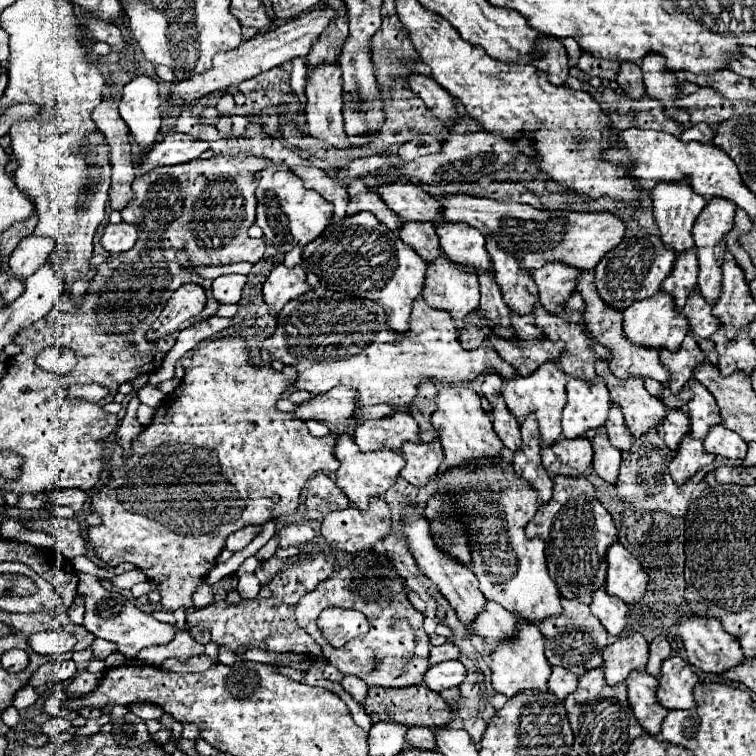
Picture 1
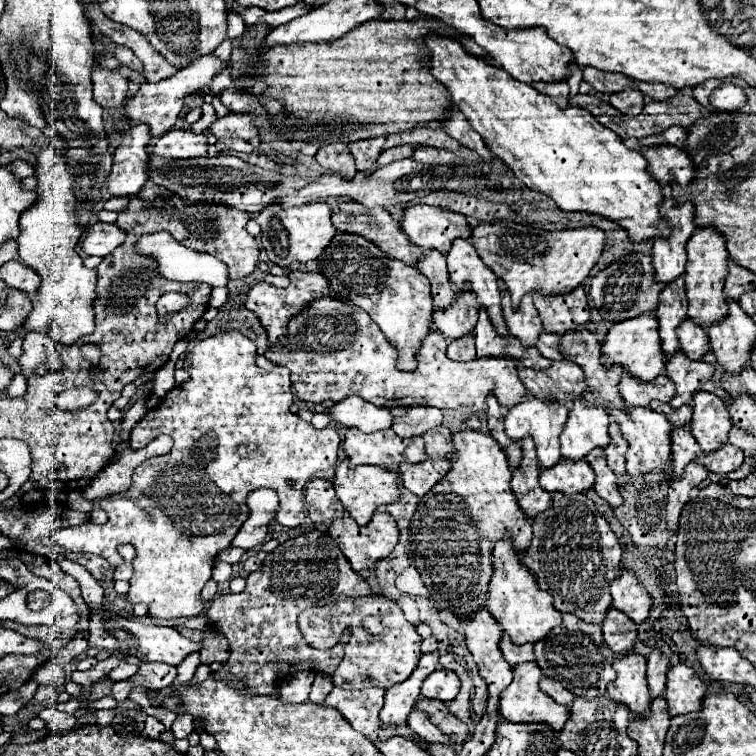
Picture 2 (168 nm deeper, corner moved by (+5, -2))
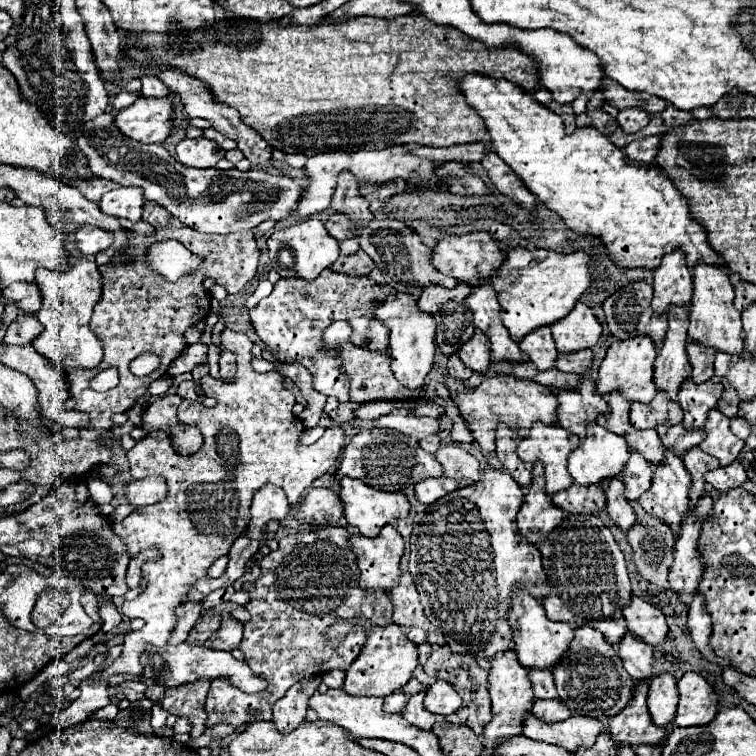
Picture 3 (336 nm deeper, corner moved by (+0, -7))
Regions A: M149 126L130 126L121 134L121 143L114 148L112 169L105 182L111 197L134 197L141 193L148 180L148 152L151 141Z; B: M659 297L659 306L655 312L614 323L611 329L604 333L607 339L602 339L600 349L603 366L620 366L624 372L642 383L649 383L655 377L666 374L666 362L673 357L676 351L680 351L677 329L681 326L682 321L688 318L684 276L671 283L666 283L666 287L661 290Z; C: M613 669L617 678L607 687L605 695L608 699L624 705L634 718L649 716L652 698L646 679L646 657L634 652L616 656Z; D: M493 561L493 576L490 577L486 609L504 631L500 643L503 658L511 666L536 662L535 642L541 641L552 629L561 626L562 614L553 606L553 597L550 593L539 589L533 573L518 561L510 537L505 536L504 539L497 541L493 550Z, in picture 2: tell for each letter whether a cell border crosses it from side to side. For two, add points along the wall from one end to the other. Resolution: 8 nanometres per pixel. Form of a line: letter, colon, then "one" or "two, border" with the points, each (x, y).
A: one
B: two, border (653, 313), (657, 322), (660, 349), (665, 362)
C: one
D: two, border (504, 634), (515, 644), (533, 644)

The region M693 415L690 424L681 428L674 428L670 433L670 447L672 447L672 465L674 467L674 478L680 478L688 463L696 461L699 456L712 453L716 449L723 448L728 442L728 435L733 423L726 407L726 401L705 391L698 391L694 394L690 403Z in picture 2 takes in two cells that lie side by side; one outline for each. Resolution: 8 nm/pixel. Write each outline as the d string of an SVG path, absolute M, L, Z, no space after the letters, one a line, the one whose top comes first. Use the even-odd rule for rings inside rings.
M705 391L694 394L690 403L693 415L690 422L691 434L703 449L704 454L723 448L733 423L726 401Z
M690 424L673 429L670 433L670 447L672 447L674 478L680 478L688 463L704 455L703 449L691 434Z

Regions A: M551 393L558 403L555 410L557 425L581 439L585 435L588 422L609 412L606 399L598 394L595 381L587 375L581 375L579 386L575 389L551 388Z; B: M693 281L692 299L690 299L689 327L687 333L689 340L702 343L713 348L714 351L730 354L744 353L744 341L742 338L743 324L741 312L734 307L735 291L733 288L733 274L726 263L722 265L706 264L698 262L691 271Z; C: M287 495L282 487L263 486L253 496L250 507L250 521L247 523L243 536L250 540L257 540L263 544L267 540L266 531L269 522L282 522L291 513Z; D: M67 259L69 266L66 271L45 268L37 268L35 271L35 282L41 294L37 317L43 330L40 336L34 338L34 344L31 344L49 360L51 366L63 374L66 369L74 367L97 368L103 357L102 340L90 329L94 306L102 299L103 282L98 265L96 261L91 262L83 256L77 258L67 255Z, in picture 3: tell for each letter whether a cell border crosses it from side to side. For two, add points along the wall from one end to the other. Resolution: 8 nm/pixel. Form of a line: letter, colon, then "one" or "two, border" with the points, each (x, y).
A: one
B: one
C: one
D: one

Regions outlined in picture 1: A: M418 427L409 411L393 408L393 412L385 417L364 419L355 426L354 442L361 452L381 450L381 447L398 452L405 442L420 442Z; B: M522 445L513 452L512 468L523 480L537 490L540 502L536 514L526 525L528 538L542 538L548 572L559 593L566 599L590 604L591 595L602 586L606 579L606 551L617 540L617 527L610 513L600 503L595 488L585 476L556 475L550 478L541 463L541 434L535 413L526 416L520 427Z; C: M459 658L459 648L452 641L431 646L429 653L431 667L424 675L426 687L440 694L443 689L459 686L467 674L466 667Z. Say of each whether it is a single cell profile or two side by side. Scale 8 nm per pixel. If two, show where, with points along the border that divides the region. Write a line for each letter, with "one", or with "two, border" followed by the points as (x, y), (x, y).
A: one
B: two, border (552, 478), (551, 497), (541, 504)
C: two, border (458, 659), (453, 658), (431, 664)

